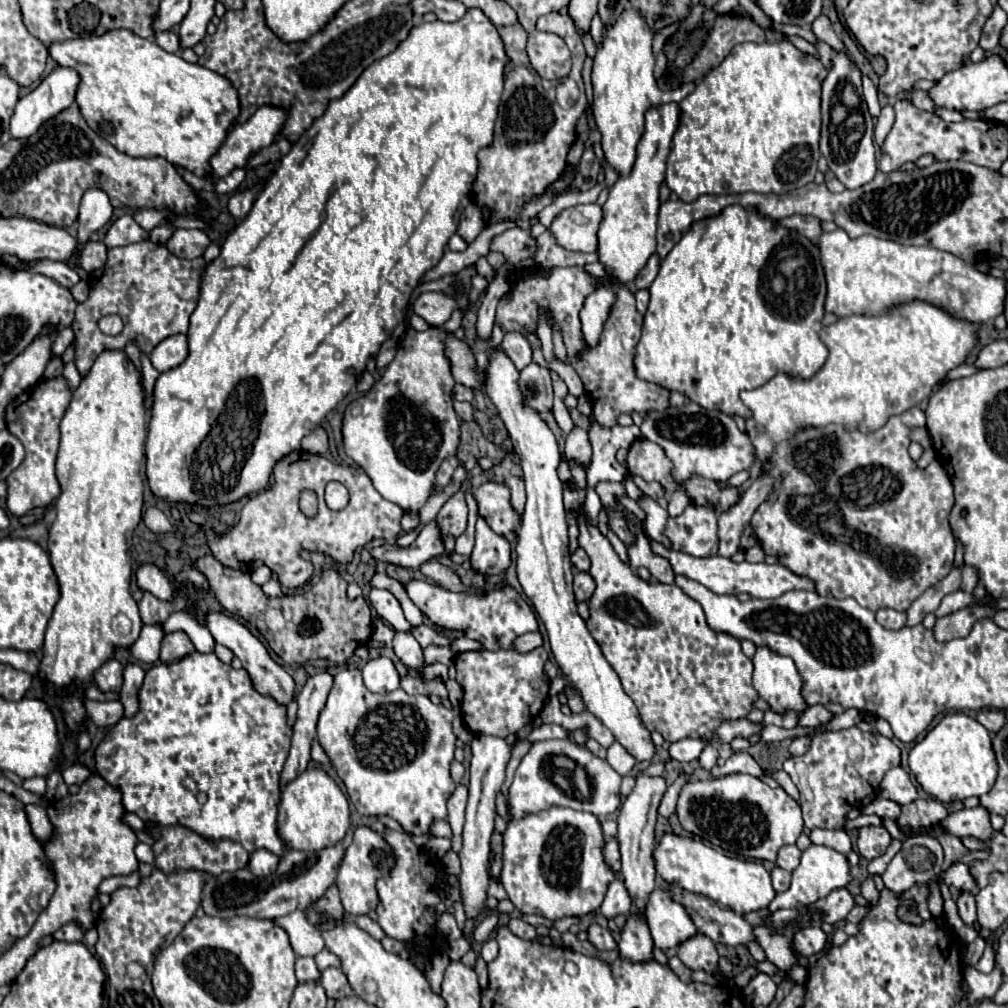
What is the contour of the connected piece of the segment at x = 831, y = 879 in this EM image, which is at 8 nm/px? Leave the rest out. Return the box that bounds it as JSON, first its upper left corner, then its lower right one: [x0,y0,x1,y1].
[768,846,850,912]

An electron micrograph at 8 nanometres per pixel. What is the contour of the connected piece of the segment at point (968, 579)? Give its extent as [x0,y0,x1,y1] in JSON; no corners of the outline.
[960,566,978,592]

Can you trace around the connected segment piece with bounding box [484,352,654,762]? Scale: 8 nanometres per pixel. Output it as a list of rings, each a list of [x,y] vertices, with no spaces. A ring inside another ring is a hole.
[[[494,352],[492,362],[488,368],[484,368],[484,372],[488,374],[488,398],[494,404],[502,422],[506,424],[506,430],[514,444],[514,452],[520,456],[520,464],[524,470],[526,506],[516,544],[516,572],[522,590],[532,602],[540,620],[544,622],[552,644],[552,654],[562,674],[570,680],[570,684],[584,700],[586,710],[594,714],[614,734],[614,738],[628,750],[628,754],[634,756],[636,762],[652,760],[654,742],[648,728],[640,720],[636,704],[622,690],[618,674],[606,662],[596,640],[590,636],[586,622],[576,610],[576,598],[572,592],[572,562],[568,552],[568,520],[562,504],[562,484],[556,472],[562,454],[558,450],[556,438],[542,422],[542,418],[532,408],[524,406],[522,394],[516,384],[518,370],[504,352]]]

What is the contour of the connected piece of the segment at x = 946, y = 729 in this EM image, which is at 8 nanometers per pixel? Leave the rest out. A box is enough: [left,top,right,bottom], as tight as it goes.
[908,712,998,804]

